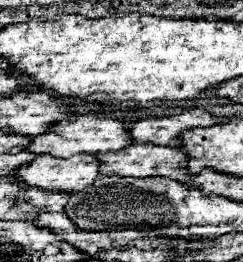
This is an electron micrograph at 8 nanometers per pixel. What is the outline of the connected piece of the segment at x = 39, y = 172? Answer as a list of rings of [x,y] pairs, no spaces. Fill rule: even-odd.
[[[51,154],[37,156],[19,168],[17,178],[27,186],[51,192],[79,192],[99,176],[99,162],[93,154],[77,154],[67,160]]]

